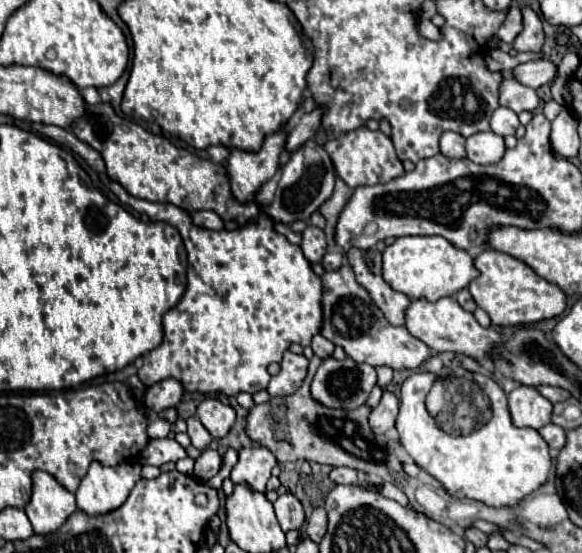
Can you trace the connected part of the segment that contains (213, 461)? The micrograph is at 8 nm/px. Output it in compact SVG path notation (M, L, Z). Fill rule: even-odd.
M206 448L206 450L196 458L196 466L194 466L194 474L192 474L192 476L194 476L198 482L206 482L206 480L210 480L212 476L218 474L222 462L224 462L224 458L222 458L222 454L220 454L218 450Z

